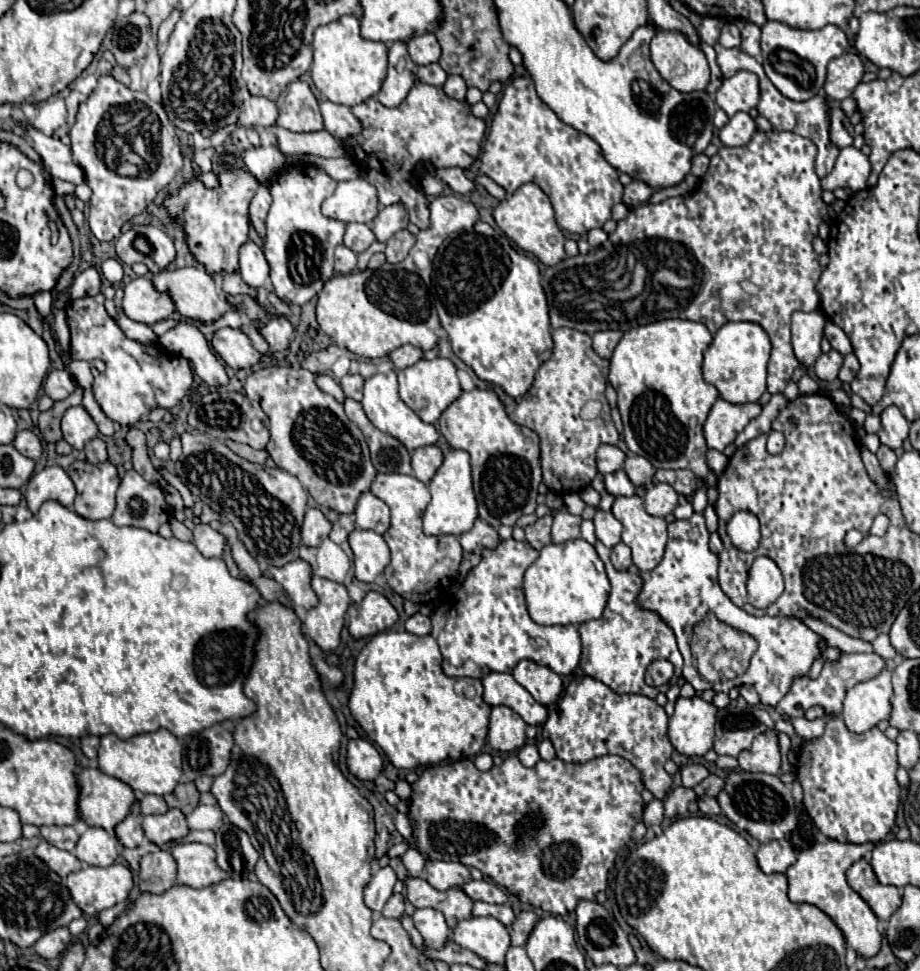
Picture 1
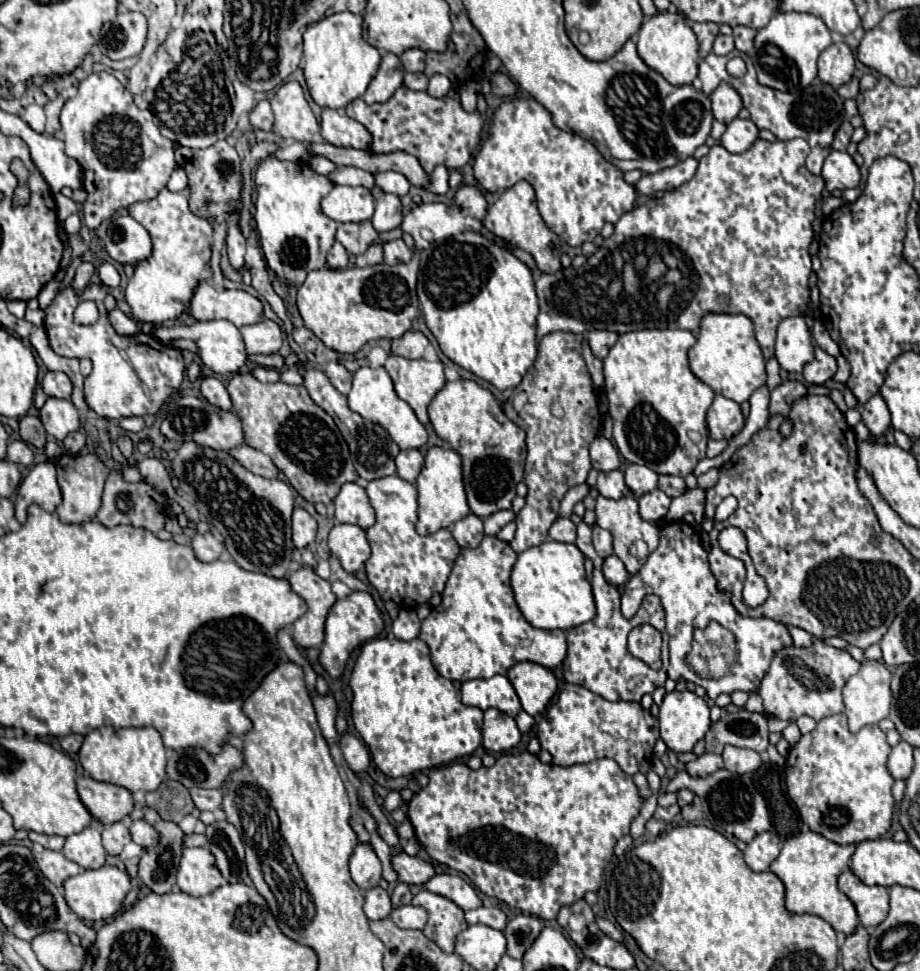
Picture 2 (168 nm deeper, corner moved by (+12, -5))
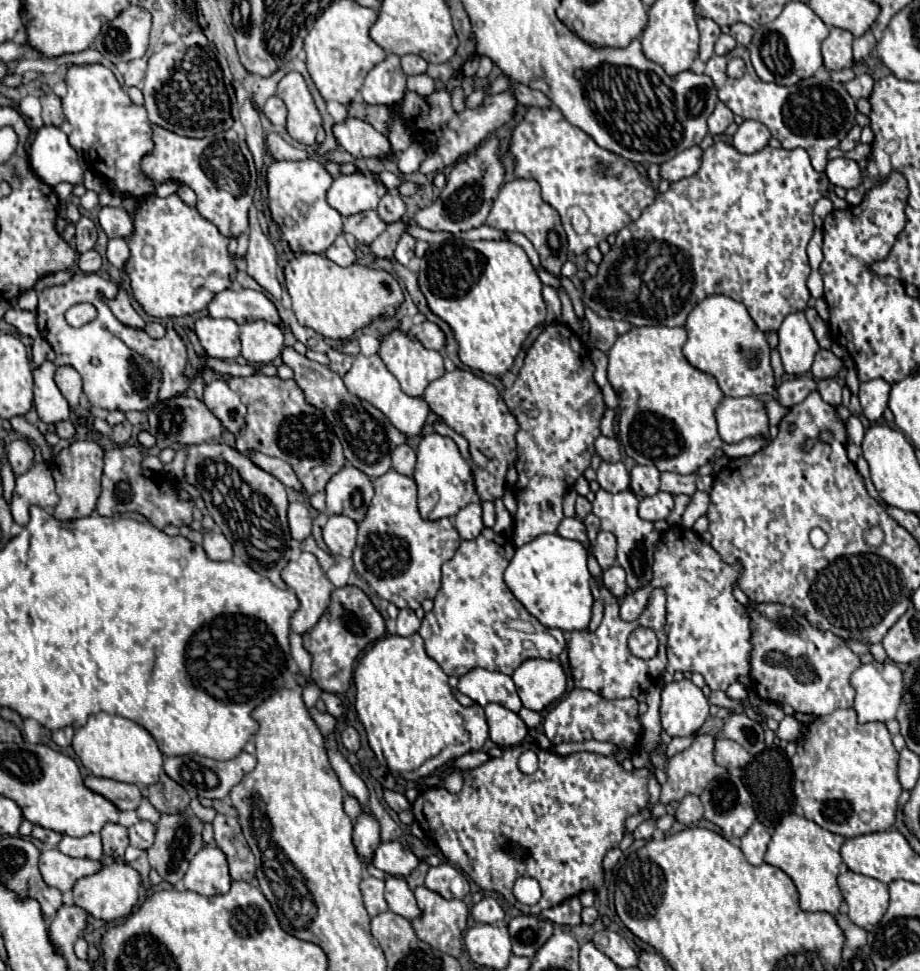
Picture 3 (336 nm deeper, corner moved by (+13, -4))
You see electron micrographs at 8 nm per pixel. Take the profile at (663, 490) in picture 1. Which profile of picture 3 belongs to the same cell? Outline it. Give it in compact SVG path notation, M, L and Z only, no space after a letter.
M659 491L651 497L645 497L639 503L639 517L645 521L657 521L657 519L667 519L673 509L673 495Z

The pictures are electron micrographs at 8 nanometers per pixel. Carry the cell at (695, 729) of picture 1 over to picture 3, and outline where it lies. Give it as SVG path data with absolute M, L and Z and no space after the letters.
M689 679L665 685L661 693L661 725L671 737L691 737L709 717L709 701Z

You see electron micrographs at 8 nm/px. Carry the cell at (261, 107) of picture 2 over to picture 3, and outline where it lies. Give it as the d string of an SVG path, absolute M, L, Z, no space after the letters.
M269 97L267 103L263 105L263 113L265 117L275 125L275 127L283 127L285 125L285 103L279 97Z

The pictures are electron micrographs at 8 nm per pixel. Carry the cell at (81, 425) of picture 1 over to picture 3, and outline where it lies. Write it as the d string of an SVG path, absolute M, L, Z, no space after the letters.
M45 361L39 369L33 369L35 379L35 409L43 423L55 425L59 421L69 419L69 403L65 401L63 393L57 389L53 381L55 365Z

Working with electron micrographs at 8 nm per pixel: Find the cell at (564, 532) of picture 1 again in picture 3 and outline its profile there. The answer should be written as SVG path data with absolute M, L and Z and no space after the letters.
M563 519L557 527L557 535L565 537L565 539L575 539L579 543L587 543L587 531L585 531L585 525L579 521L579 519Z

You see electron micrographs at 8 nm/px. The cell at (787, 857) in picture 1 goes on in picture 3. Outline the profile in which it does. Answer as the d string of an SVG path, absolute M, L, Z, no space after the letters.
M755 823L743 837L741 837L741 851L751 865L761 865L767 853L767 845L771 841L771 833L763 823Z

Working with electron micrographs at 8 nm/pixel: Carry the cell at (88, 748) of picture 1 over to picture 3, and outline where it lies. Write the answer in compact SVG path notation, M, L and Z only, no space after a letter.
M73 727L57 729L57 731L53 731L53 741L55 741L59 747L69 747L71 741L73 741L73 735L75 735L75 729L73 729Z

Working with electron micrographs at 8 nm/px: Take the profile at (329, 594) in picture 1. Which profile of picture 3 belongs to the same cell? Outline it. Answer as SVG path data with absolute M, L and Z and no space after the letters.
M301 553L297 561L289 561L289 565L281 571L281 577L295 591L301 603L299 611L291 617L291 631L305 635L325 613L335 585L325 577L311 553Z

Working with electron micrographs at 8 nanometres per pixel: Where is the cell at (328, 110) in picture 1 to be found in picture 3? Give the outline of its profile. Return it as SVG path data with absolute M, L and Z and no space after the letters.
M345 117L343 121L335 123L333 137L337 145L353 157L383 157L389 153L387 137L355 117Z

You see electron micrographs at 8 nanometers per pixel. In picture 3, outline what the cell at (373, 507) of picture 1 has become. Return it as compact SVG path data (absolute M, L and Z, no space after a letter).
M345 465L345 469L341 469L341 473L337 473L337 475L333 475L327 485L327 515L345 515L359 523L365 519L371 499L373 499L373 485L371 485L369 477L365 477L365 473L361 473L359 469Z

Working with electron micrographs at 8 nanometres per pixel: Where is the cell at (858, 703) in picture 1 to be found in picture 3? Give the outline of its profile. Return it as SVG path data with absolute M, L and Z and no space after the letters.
M871 661L867 665L861 665L853 675L851 675L851 685L855 689L855 703L853 709L857 713L859 723L869 723L869 721L889 721L895 719L897 705L901 703L901 669L893 661Z

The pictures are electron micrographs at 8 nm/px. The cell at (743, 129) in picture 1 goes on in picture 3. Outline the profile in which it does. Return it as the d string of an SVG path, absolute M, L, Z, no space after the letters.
M743 121L737 129L737 133L733 135L733 147L739 153L755 153L767 145L769 137L771 137L771 133L769 133L769 129L765 129L765 125L757 123L757 121Z

